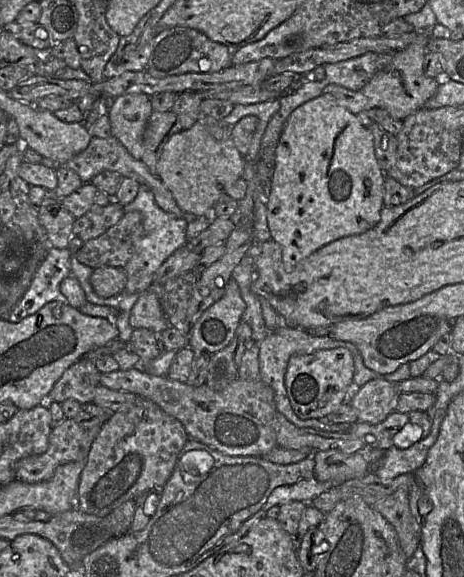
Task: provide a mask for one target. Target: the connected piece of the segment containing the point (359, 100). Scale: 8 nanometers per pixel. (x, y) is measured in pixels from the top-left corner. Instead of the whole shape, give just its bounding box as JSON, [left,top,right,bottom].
[322,30,441,121]

